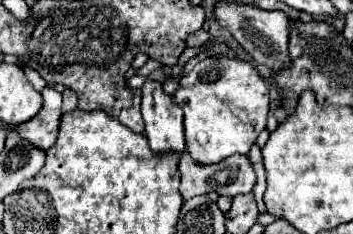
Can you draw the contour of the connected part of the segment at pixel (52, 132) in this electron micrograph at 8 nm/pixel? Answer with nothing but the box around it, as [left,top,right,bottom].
[17,87,61,149]

